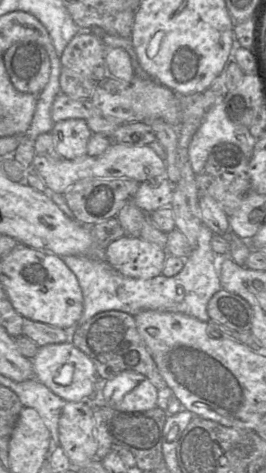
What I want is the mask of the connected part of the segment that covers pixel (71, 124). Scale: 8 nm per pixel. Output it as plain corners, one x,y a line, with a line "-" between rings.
66,119
56,122
51,134
61,158
73,160
87,154
88,141
93,133
83,119

